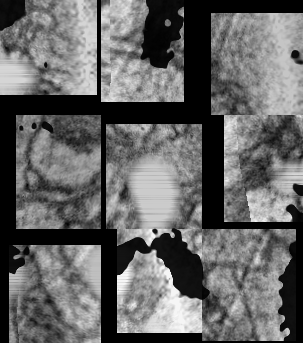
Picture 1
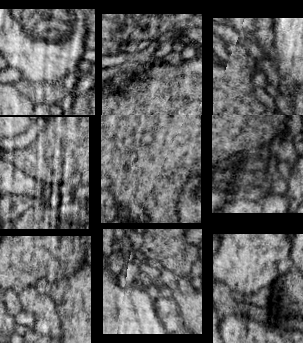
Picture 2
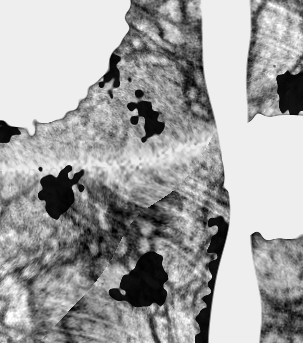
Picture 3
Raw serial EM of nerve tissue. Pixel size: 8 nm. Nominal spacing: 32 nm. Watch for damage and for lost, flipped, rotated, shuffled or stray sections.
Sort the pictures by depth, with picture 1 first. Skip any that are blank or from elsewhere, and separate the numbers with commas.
1, 2, 3

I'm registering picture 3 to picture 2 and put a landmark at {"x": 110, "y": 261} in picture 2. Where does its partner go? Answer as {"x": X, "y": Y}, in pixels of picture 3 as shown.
{"x": 99, "y": 264}

